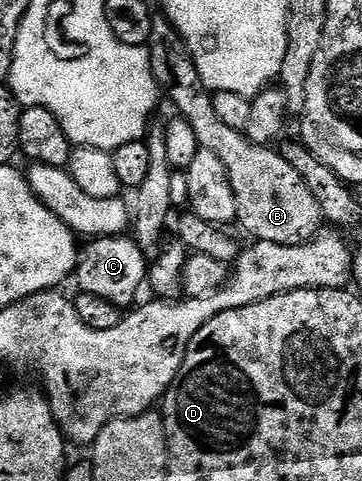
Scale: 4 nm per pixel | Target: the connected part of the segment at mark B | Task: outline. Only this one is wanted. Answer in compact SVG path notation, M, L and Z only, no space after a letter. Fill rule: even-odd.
M155 16L148 48L152 75L159 90L170 96L171 103L178 108L177 116L187 121L192 131L196 131L199 146L212 151L212 155L218 156L220 163L224 163L230 186L236 195L237 224L242 225L244 232L251 233L254 241L281 245L303 245L313 241L324 225L316 195L308 191L308 183L300 179L300 171L296 171L296 167L292 167L292 163L288 163L277 148L252 143L243 130L228 127L228 123L220 120L211 90L200 79L200 71L196 71L196 63L184 39L165 16Z

